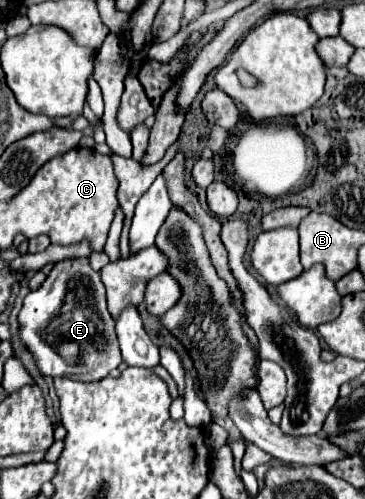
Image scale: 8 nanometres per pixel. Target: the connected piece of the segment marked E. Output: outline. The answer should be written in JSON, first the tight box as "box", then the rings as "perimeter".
{"box":[17,258,121,382],"perimeter":[[[85,258],[57,262],[49,272],[49,276],[45,278],[45,282],[37,290],[25,296],[23,306],[17,314],[17,322],[19,322],[19,340],[33,354],[35,364],[43,376],[51,378],[67,376],[79,382],[95,382],[105,378],[111,370],[115,370],[121,364],[121,352],[115,336],[115,318],[107,310],[105,286],[101,282],[99,272],[91,270]]]}

